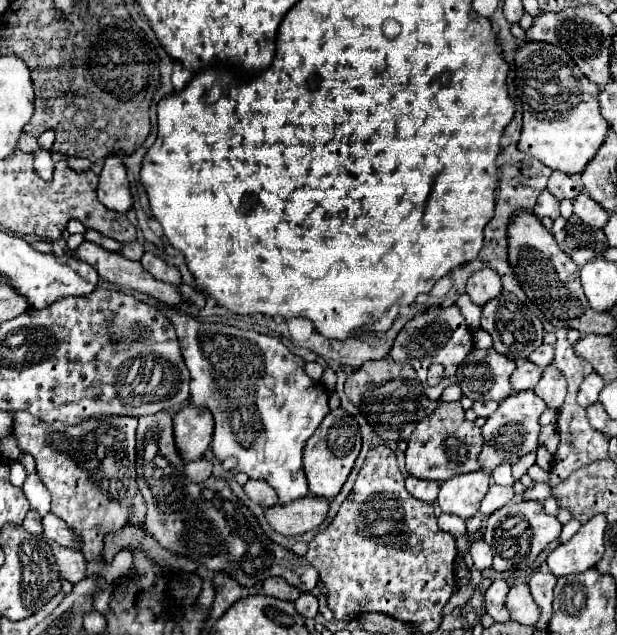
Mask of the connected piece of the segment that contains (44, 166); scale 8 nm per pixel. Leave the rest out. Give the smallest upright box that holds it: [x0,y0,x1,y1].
[34,150,54,180]

